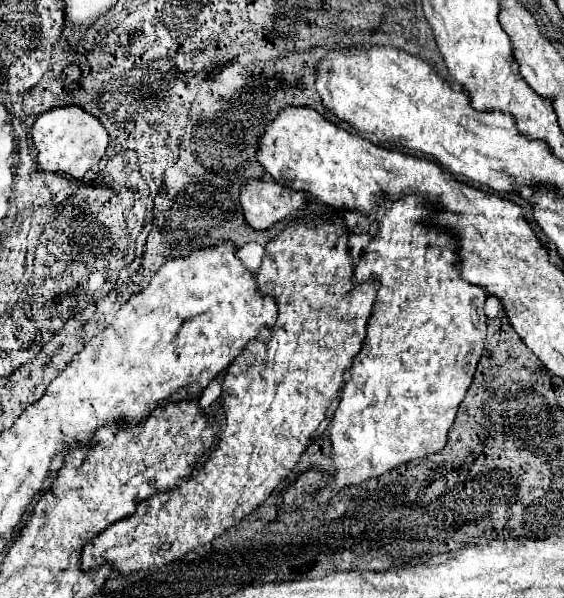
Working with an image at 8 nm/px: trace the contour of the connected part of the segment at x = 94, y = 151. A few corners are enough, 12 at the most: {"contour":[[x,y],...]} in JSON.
{"contour":[[76,105],[42,113],[36,167],[82,179],[108,131]]}

